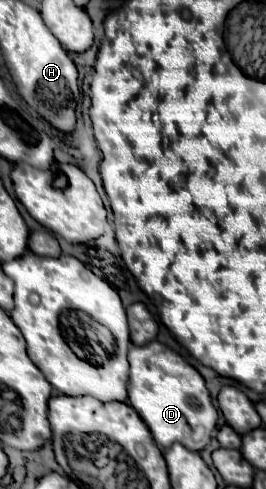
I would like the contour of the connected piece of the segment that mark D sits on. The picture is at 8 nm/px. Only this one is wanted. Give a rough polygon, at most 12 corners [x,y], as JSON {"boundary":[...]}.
{"boundary":[[131,345],[129,405],[161,449],[201,451],[205,379],[171,347]]}

